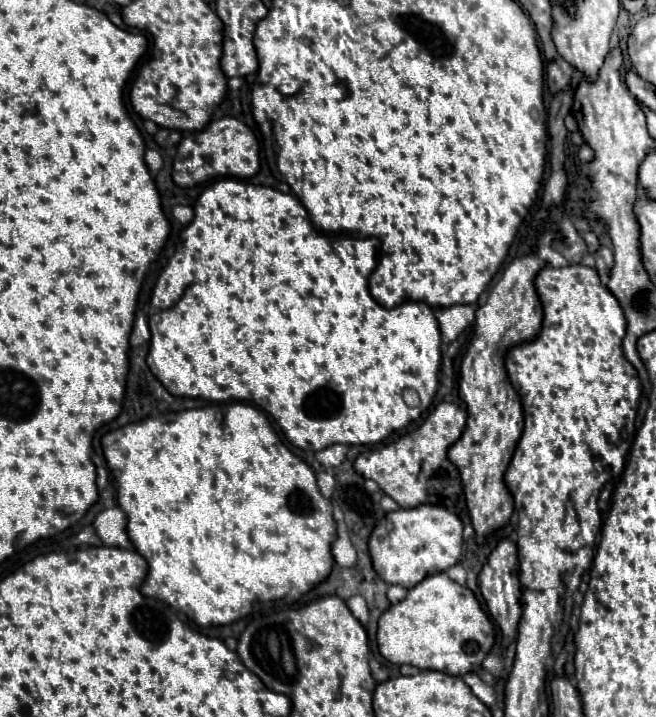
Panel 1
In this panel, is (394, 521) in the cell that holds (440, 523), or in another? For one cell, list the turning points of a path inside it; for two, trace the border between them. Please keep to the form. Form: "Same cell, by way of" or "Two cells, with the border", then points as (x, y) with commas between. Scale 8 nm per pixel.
Same cell, by way of (424, 525), (412, 517)

